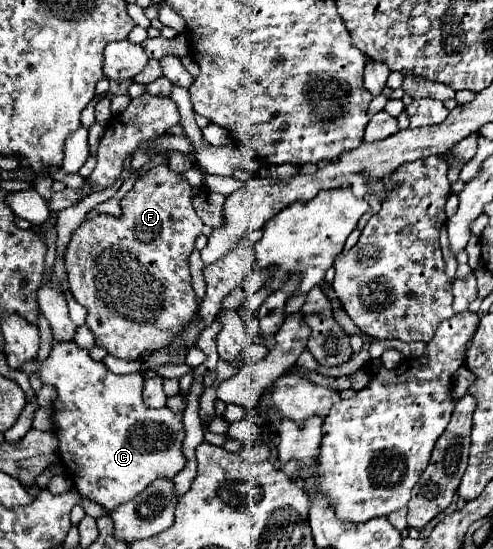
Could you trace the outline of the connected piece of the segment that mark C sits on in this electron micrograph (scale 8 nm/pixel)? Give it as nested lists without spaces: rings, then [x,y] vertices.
[[[69,341],[69,343],[57,343],[57,345],[51,349],[51,353],[49,353],[49,357],[47,357],[45,361],[29,361],[29,363],[25,363],[23,371],[27,371],[27,373],[39,373],[39,377],[41,377],[43,383],[53,385],[53,387],[57,389],[57,399],[55,399],[55,403],[53,403],[53,415],[55,415],[55,427],[53,427],[53,431],[55,431],[57,437],[59,437],[59,457],[61,457],[63,467],[67,469],[67,473],[69,473],[71,479],[75,481],[75,489],[81,491],[81,493],[83,493],[85,497],[89,497],[91,501],[97,501],[97,503],[101,503],[103,507],[107,507],[109,511],[113,511],[113,509],[119,507],[121,503],[127,503],[129,499],[133,499],[133,497],[137,497],[139,493],[143,493],[145,487],[147,487],[155,477],[165,475],[165,477],[173,479],[173,477],[185,467],[185,455],[181,453],[181,443],[183,443],[183,437],[185,437],[183,423],[181,423],[181,415],[173,415],[167,407],[163,407],[163,409],[149,409],[149,407],[145,407],[145,403],[143,403],[143,399],[141,399],[141,387],[143,387],[143,375],[141,375],[141,373],[115,375],[115,373],[111,373],[103,363],[93,361],[93,359],[89,357],[89,353],[83,351],[83,349],[79,349],[73,341]]]

